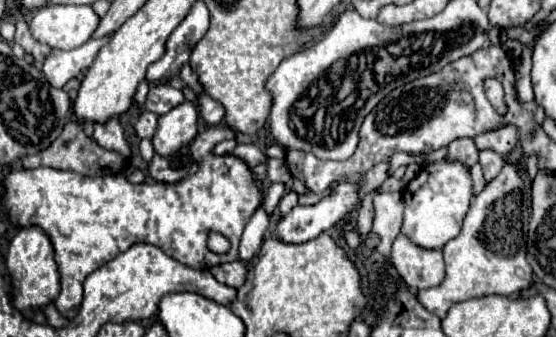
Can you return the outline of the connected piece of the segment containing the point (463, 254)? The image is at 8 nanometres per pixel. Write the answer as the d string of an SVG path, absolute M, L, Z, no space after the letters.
M505 164L501 174L489 182L479 196L471 200L471 208L463 220L457 238L443 246L445 278L439 286L419 290L419 302L439 318L445 318L449 308L481 294L517 294L533 282L533 270L525 258L527 224L529 224L529 194L513 164Z

